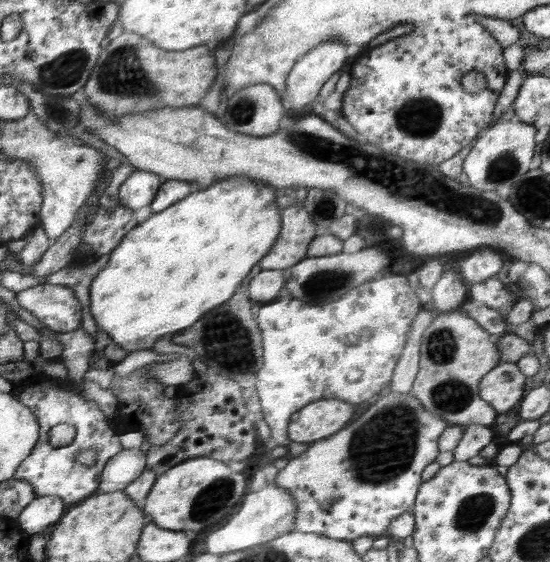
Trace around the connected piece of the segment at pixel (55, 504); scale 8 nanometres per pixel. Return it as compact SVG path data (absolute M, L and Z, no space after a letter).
M61 496L37 497L20 516L20 523L31 535L43 535L51 524L57 524L66 515L66 502Z

